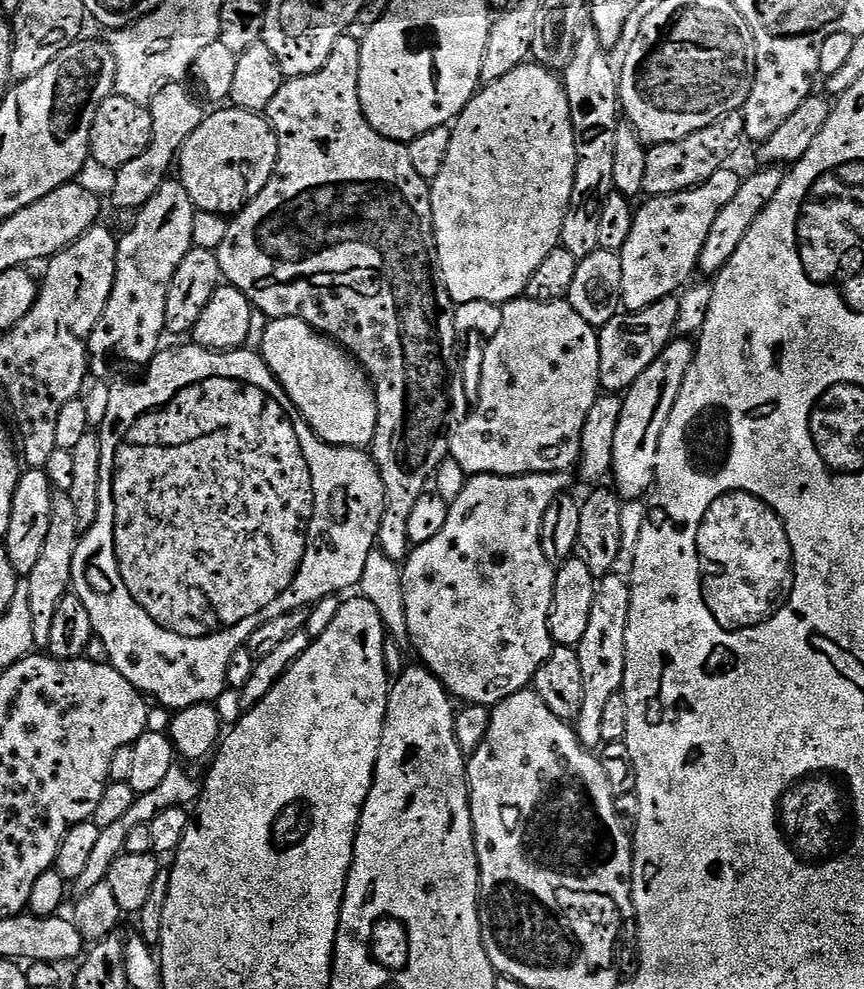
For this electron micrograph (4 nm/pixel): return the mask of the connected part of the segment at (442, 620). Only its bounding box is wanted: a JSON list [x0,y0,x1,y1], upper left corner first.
[402,472,569,706]

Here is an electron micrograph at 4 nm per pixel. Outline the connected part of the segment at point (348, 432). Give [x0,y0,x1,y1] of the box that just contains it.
[262,318,378,449]

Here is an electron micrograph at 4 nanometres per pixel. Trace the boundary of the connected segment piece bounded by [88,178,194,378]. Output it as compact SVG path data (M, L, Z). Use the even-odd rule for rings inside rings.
M168 178L160 189L153 194L142 208L135 213L136 221L125 236L119 237L116 246L116 277L110 298L106 302L106 310L94 326L88 343L90 372L93 377L100 378L107 360L125 360L128 364L147 365L157 352L161 351L160 336L165 335L164 319L166 318L166 294L170 290L170 282L174 278L174 270L186 258L192 249L192 227L194 226L194 205L188 197L179 179Z

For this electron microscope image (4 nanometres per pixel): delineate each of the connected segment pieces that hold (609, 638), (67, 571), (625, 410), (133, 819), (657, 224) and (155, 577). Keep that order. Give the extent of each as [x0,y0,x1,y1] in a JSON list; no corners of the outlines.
[[574,576,632,750],[26,491,82,649],[611,339,696,501],[74,766,201,893],[619,166,742,312],[109,375,312,640]]

